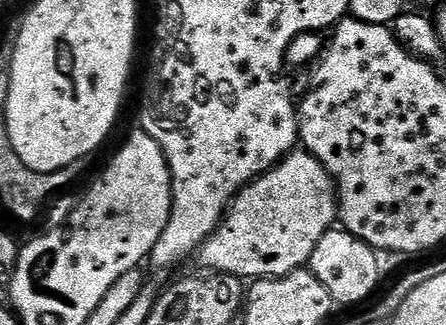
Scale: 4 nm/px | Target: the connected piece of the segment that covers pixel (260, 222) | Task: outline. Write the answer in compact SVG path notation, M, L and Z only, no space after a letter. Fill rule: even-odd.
M294 149L271 170L252 179L233 196L221 224L207 237L199 249L202 268L212 269L223 275L235 275L242 281L281 279L293 271L302 270L308 264L319 237L338 222L337 189L327 169L314 155L304 149Z

